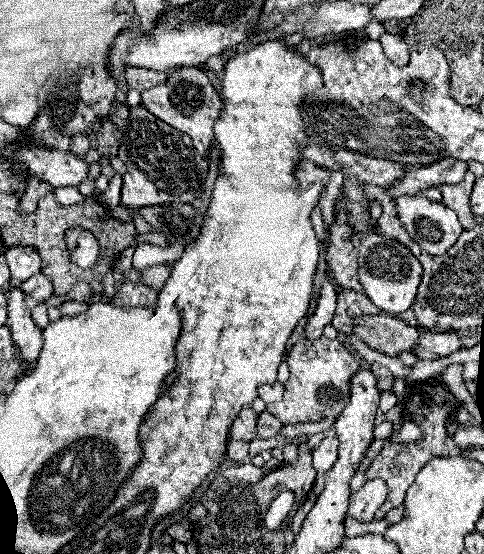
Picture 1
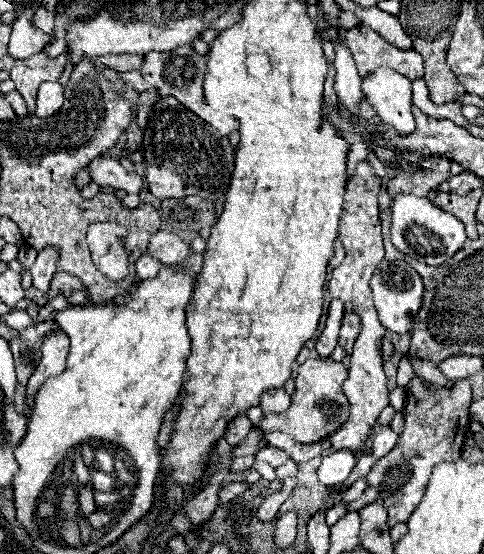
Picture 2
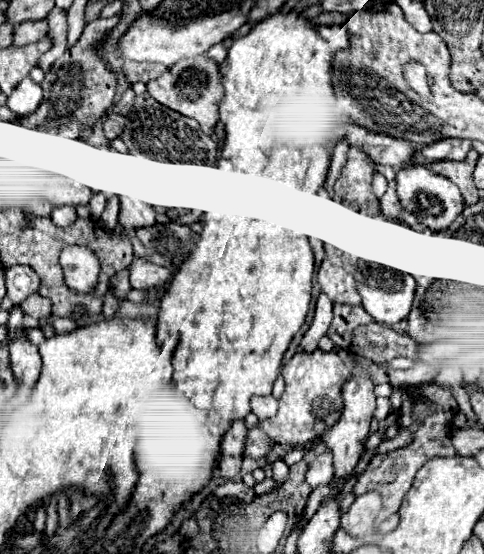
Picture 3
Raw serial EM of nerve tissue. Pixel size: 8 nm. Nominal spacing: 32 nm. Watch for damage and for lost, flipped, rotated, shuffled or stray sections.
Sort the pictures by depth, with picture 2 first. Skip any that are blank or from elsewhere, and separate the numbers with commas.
2, 3, 1

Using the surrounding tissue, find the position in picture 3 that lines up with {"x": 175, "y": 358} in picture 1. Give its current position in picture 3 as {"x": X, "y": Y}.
{"x": 170, "y": 371}

